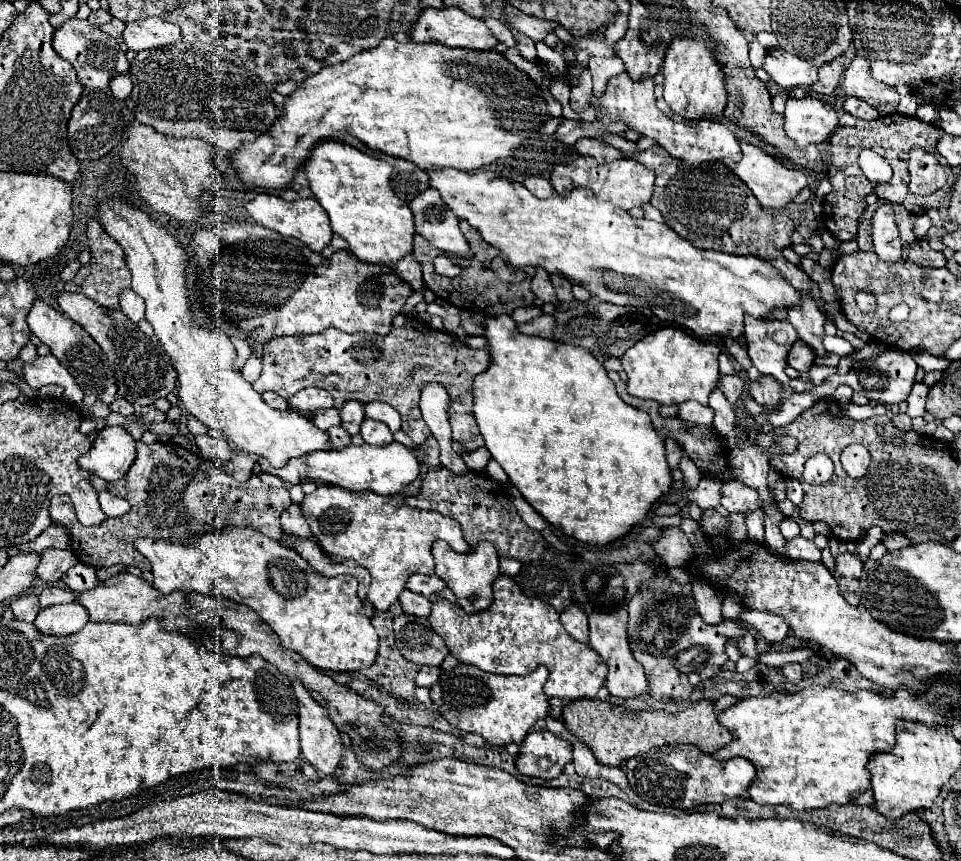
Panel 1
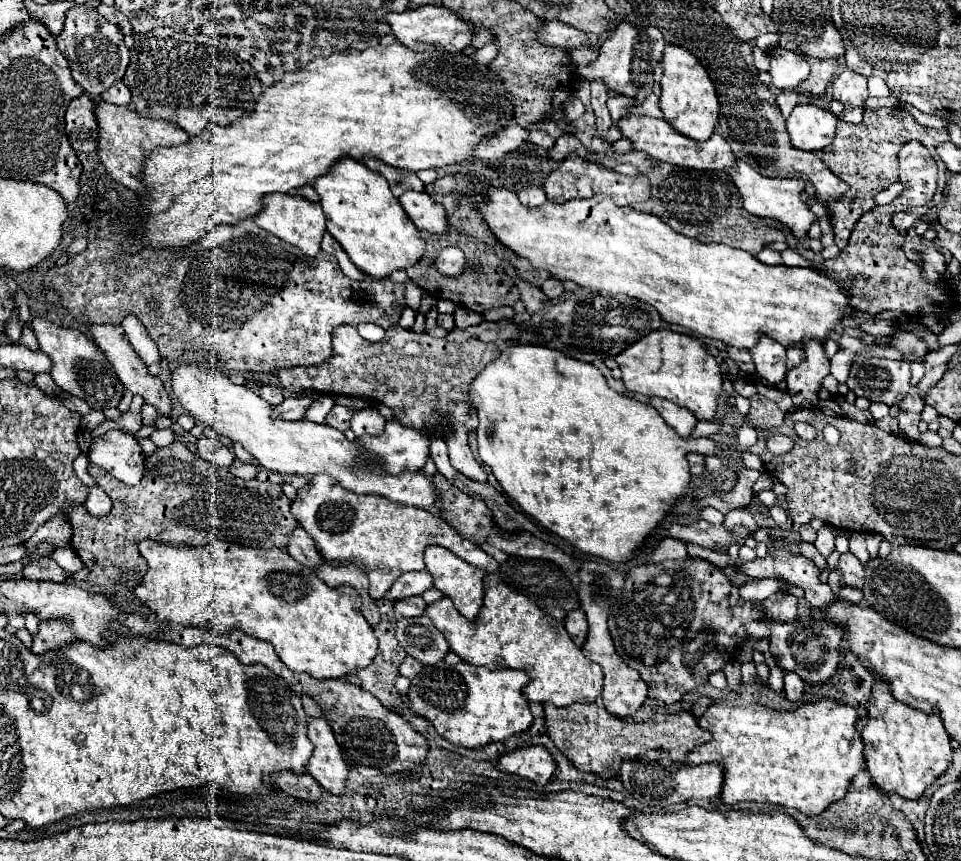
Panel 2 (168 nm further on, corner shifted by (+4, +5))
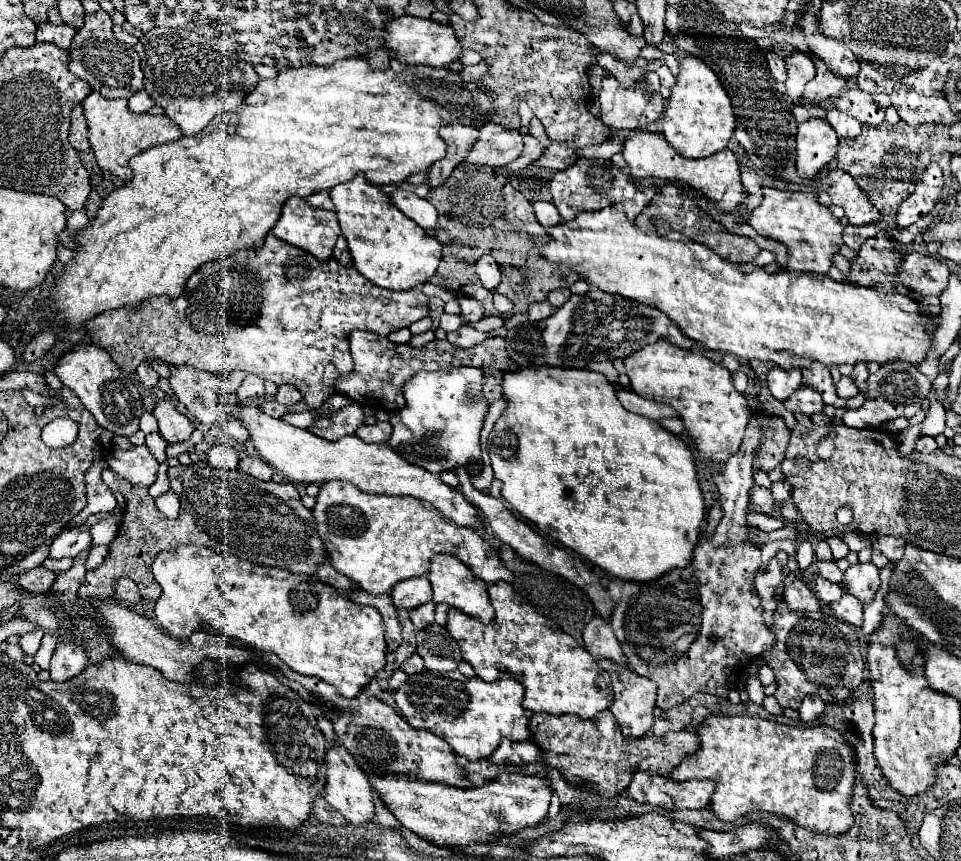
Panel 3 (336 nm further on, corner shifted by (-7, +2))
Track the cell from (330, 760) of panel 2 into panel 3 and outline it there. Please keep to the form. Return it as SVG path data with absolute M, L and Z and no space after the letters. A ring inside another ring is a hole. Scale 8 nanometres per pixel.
M332 746L326 754L326 766L328 766L328 780L326 780L326 802L336 808L350 824L362 826L374 820L374 800L372 800L372 786L366 778L366 774L358 768L356 760L348 750L342 746Z

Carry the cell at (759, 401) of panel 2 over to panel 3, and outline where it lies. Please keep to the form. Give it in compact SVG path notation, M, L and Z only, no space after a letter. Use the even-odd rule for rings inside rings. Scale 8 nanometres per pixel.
M770 418L768 428L764 428L762 444L756 450L758 456L758 468L762 472L772 472L780 462L784 460L784 450L790 442L790 432L786 430L786 424L782 418Z

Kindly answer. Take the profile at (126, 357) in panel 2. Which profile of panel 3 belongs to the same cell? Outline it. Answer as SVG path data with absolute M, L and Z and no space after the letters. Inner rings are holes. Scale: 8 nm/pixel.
M158 402L158 406L152 412L158 418L160 424L160 434L168 444L174 442L184 442L192 436L196 426L188 416L178 412L172 402Z

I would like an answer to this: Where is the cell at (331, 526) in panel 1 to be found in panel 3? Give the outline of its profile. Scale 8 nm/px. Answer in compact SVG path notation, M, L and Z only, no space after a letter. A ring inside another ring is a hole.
M330 480L320 486L320 494L316 496L316 506L314 506L314 518L318 526L318 534L322 542L328 548L330 554L330 564L344 576L348 576L354 584L358 584L362 590L368 594L386 594L392 590L394 584L422 576L428 572L428 562L434 554L452 554L458 560L462 560L480 580L486 584L494 584L498 580L514 582L514 574L502 564L500 554L496 548L492 548L486 540L480 538L470 528L456 526L452 520L444 518L430 502L416 500L412 496L374 496L374 494L364 494L360 492L354 484L350 482L340 482L340 480Z

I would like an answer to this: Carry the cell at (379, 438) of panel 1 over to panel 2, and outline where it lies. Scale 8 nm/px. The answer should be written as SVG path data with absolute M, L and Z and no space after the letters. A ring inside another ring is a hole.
M371 407L355 411L355 415L351 419L351 431L355 433L355 437L381 435L385 425L387 425L385 417L377 409L371 409Z

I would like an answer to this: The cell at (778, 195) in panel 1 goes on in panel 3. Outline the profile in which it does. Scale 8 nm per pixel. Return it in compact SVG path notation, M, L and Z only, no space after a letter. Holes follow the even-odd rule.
M764 188L764 200L762 204L752 210L748 224L766 238L772 238L776 242L782 242L788 246L788 266L784 266L782 270L788 272L808 272L808 274L828 274L830 266L832 266L832 258L834 254L840 252L842 242L842 224L840 220L836 220L830 210L822 204L816 202L816 194L810 192L782 192L782 190L772 190L772 188Z

